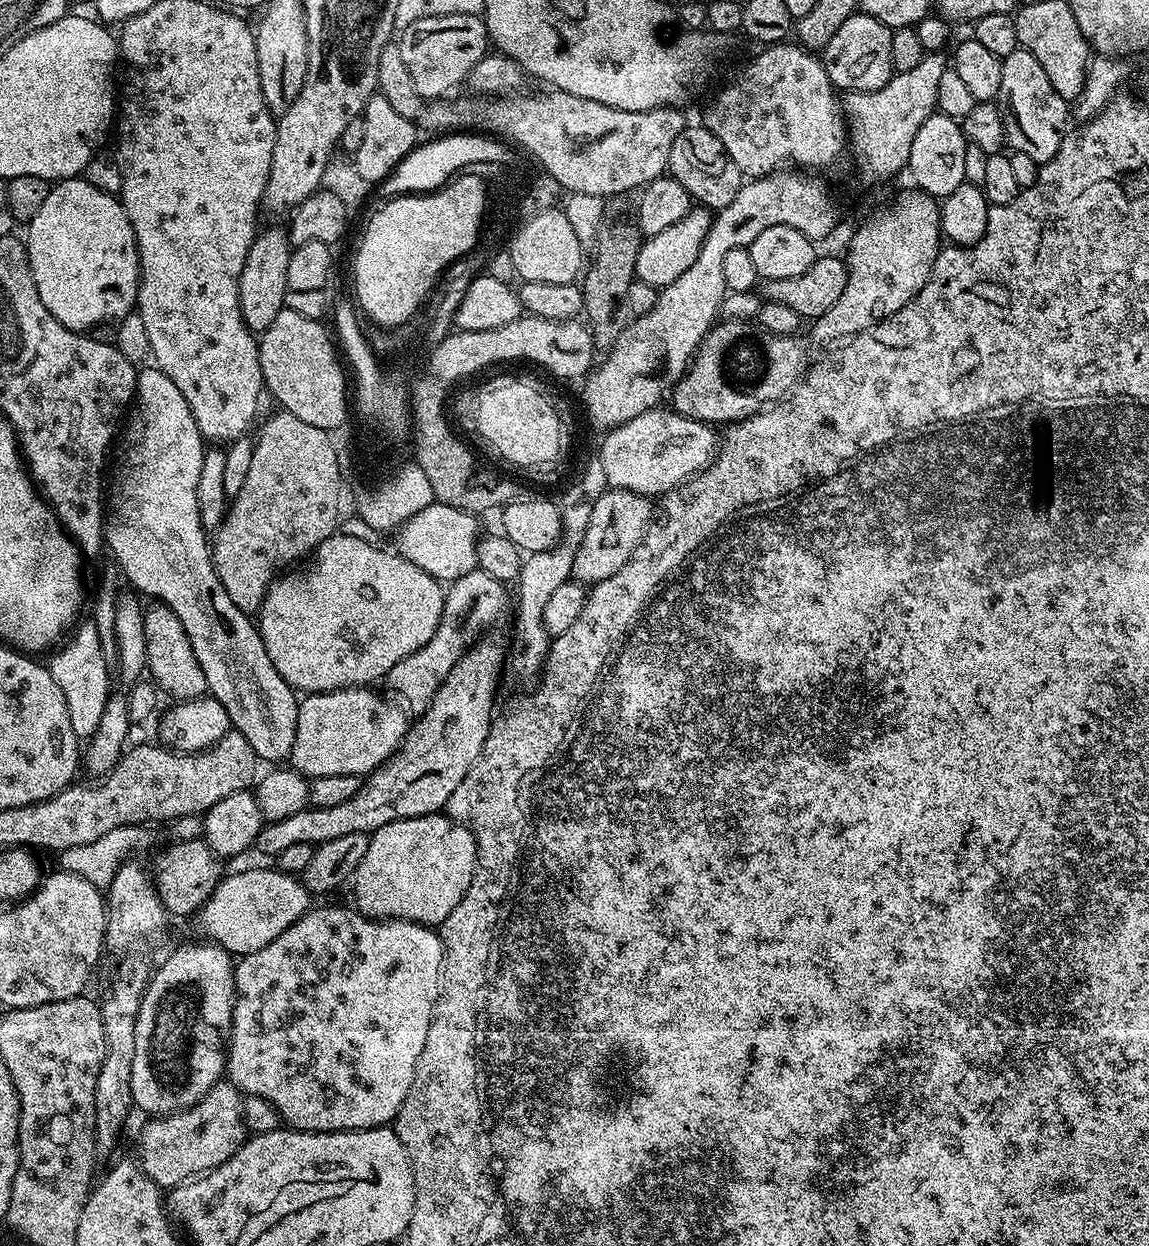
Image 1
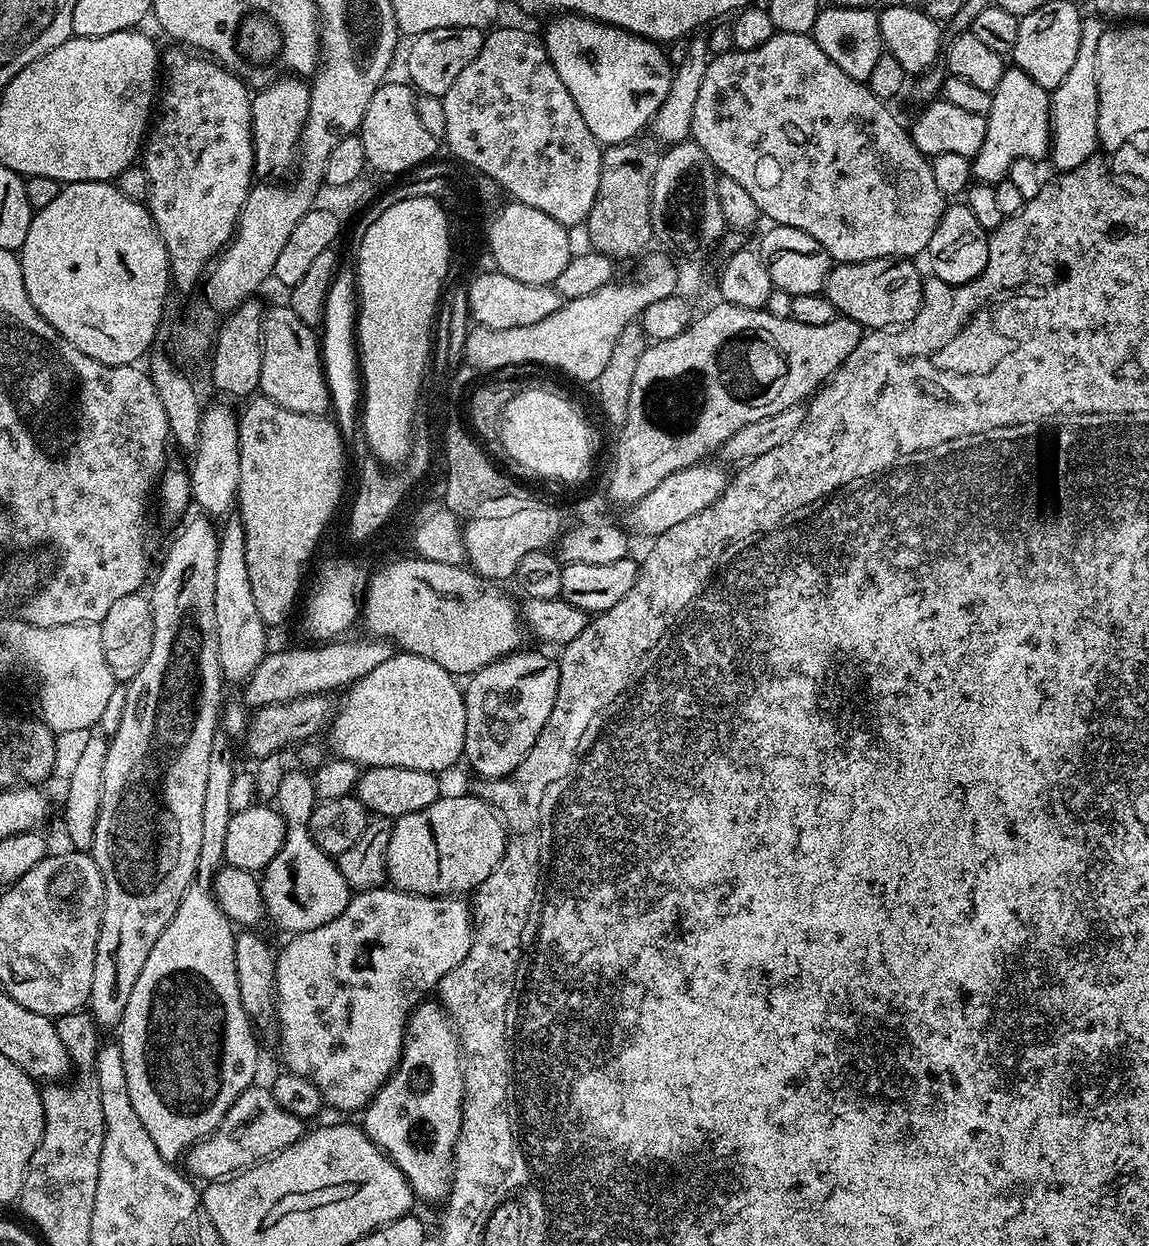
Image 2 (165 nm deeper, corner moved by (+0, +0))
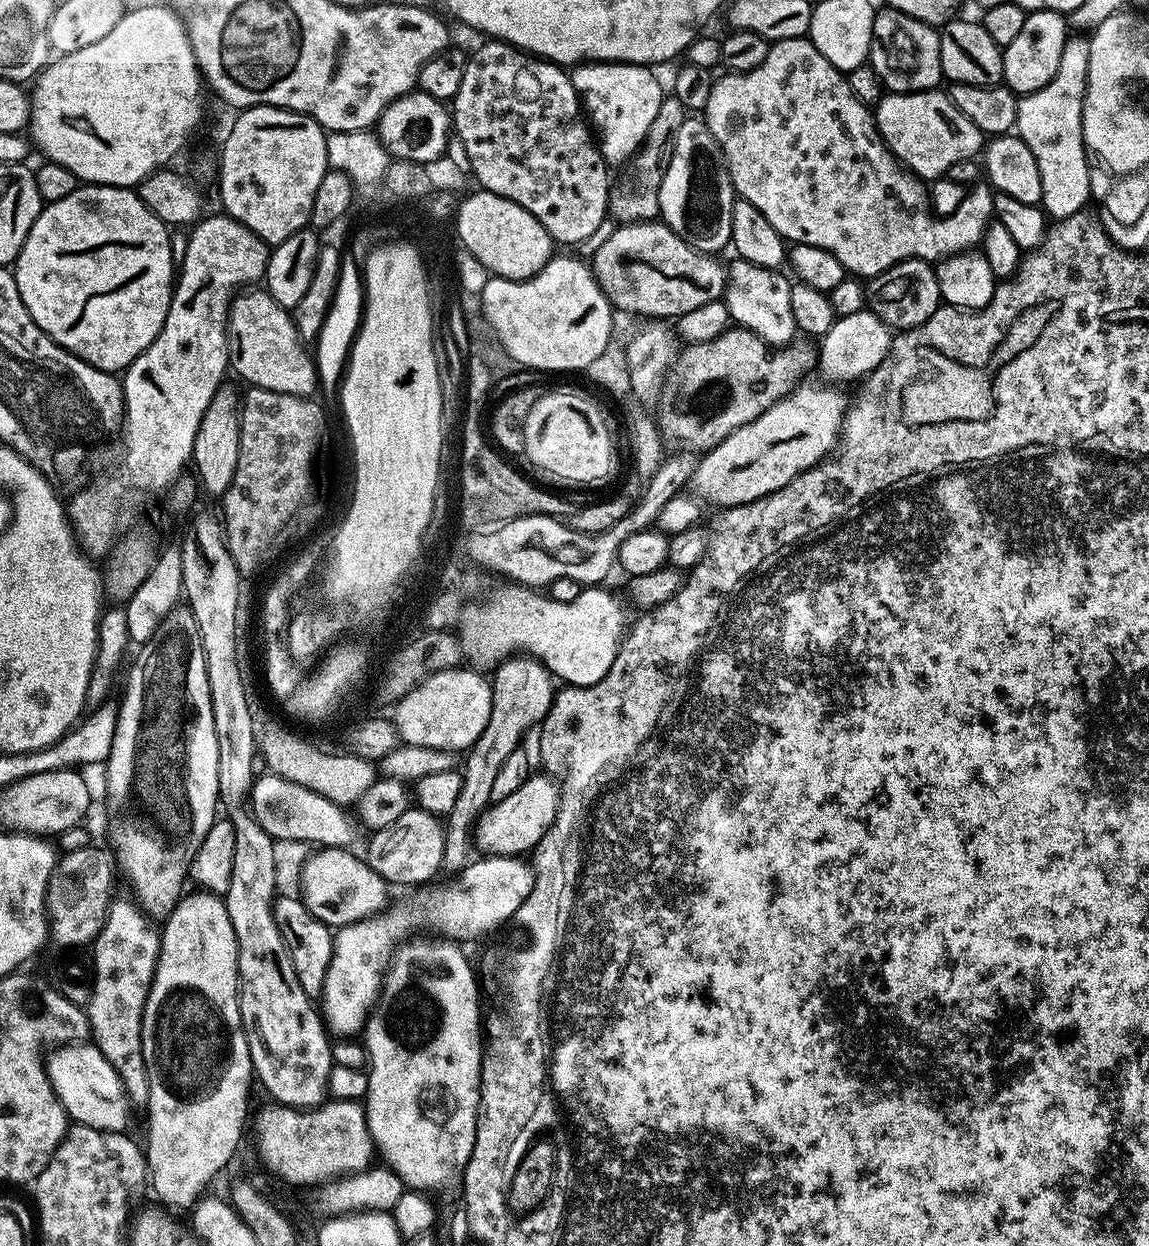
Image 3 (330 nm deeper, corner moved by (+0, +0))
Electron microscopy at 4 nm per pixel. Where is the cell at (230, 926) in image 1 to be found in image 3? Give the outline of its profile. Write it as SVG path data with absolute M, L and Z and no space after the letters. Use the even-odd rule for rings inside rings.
M321 847L319 850L313 851L316 853L305 862L304 869L300 872L300 889L298 889L300 899L304 901L306 910L310 910L310 914L314 914L314 918L318 918L322 923L329 926L343 926L365 920L367 916L381 911L389 903L389 885L373 870L367 859L360 857L359 860L354 853L348 851L352 850L347 847Z

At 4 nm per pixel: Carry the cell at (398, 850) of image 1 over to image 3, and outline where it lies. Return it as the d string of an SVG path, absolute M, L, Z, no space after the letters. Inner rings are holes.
M536 774L529 775L524 784L518 786L518 790L514 790L514 794L497 800L484 809L480 819L474 825L475 851L484 856L515 856L517 858L523 857L525 855L523 852L531 853L546 834L548 827L556 821L558 809L560 809L560 791L557 781L547 780L546 777L536 776Z

